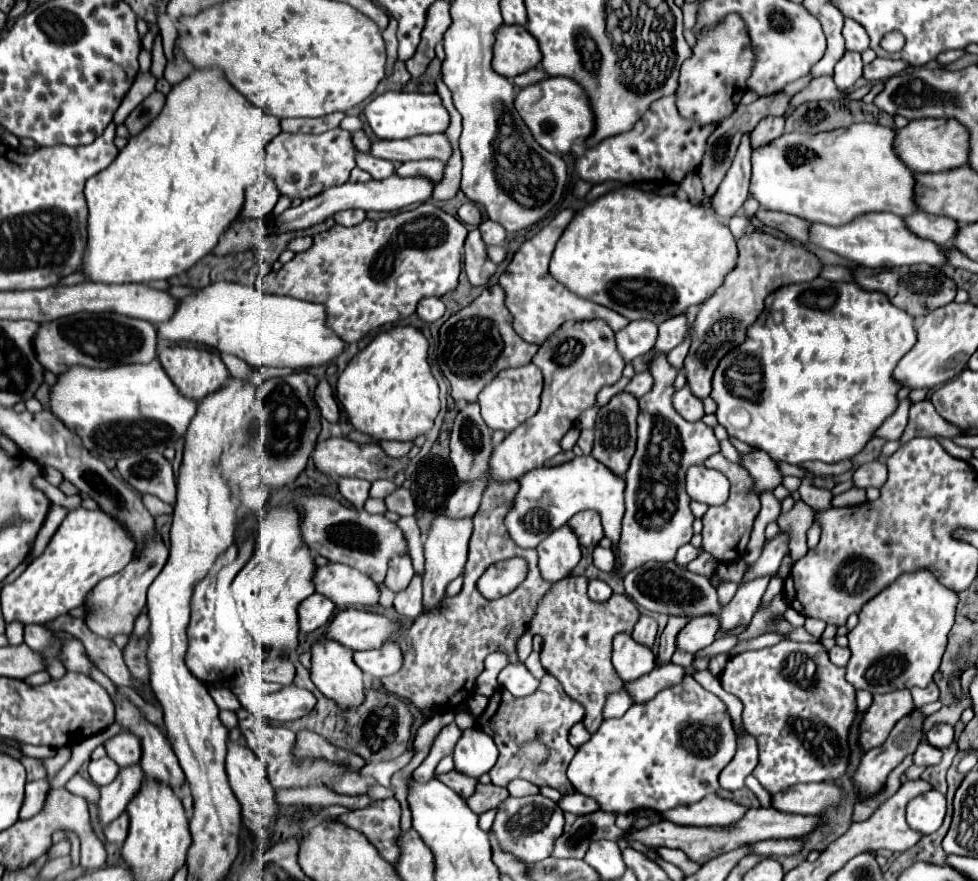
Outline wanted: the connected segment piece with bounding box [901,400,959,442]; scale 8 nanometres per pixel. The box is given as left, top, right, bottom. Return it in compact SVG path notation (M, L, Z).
M929 400L917 402L909 410L909 424L901 436L903 442L915 438L915 436L945 436L953 438L957 436L957 428L953 428L947 420L941 420L937 410Z

